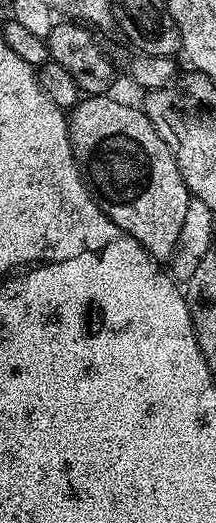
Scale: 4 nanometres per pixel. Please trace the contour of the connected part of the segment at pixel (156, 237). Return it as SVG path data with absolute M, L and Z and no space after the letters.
M83 96L78 104L71 107L67 119L67 127L71 133L71 147L79 170L83 173L83 181L91 191L95 202L137 244L149 252L149 256L160 264L170 263L175 257L175 249L181 236L181 228L185 225L185 211L193 201L191 191L187 189L185 180L177 168L177 160L173 152L161 140L159 133L153 128L149 116L144 114L138 105L130 106L127 102L118 102L112 96Z

